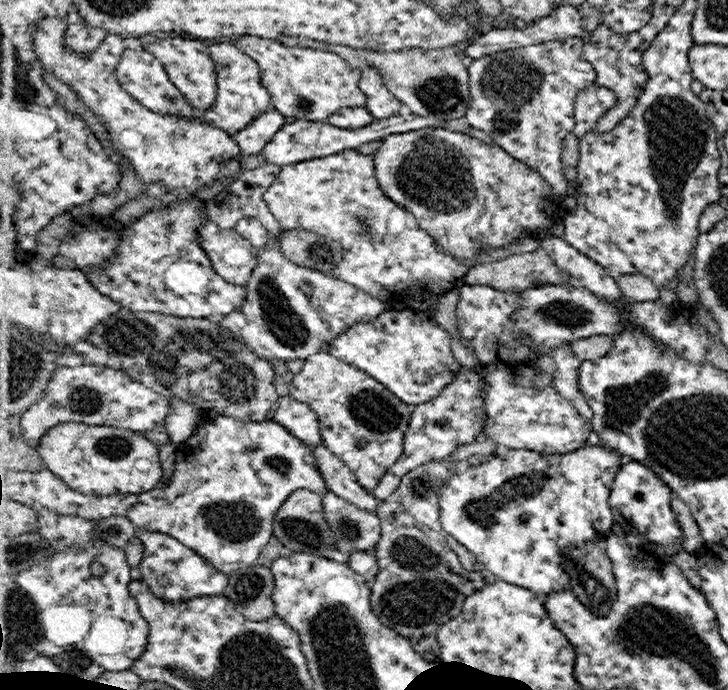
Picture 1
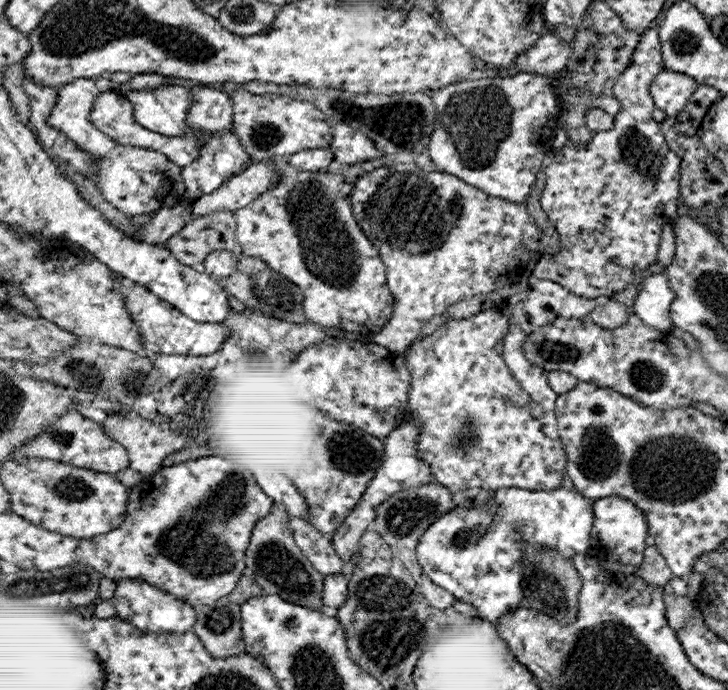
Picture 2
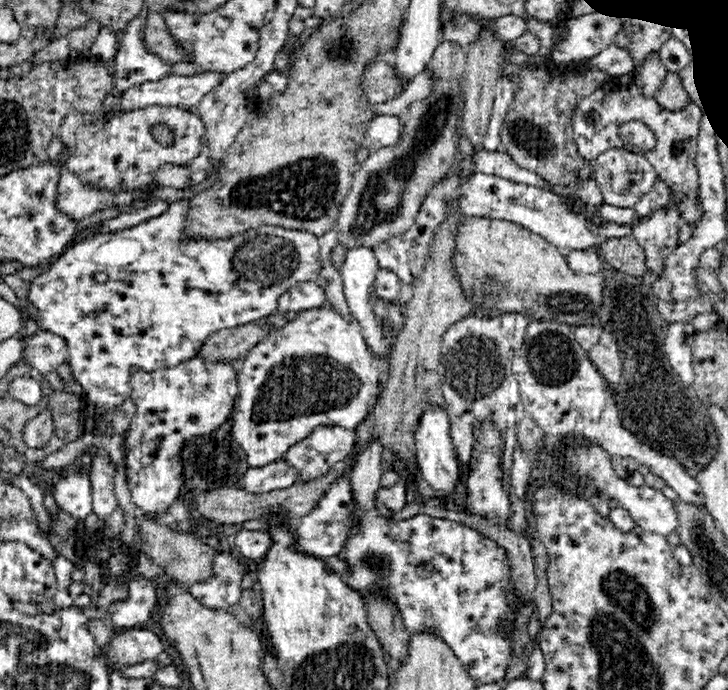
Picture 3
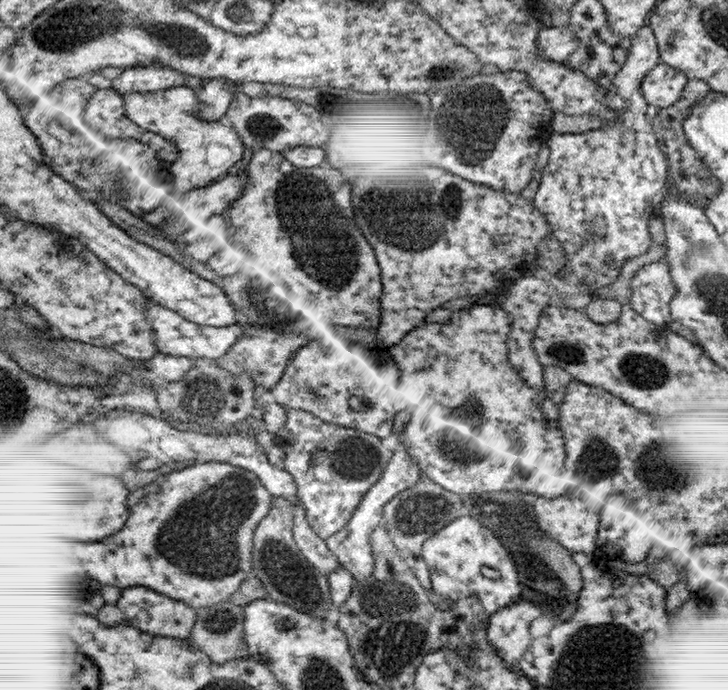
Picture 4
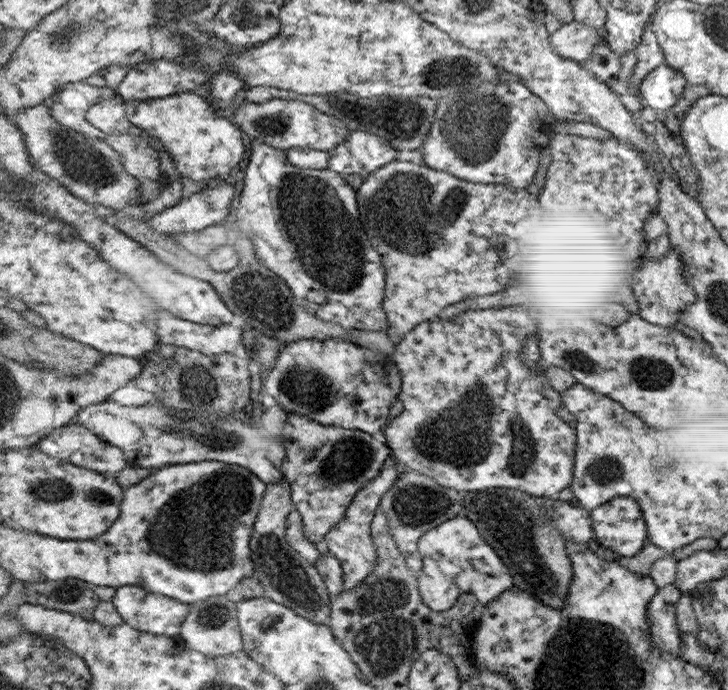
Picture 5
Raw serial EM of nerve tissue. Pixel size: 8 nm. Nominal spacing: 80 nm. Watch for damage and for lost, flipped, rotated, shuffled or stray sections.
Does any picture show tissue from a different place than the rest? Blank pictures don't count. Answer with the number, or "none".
3

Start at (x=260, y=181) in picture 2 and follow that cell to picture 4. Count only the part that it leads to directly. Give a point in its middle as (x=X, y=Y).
(x=199, y=205)

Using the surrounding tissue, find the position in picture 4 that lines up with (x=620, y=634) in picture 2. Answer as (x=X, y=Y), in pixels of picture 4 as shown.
(x=625, y=637)

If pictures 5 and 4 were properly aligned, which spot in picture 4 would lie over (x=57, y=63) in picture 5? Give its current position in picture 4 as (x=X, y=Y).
(x=52, y=60)

